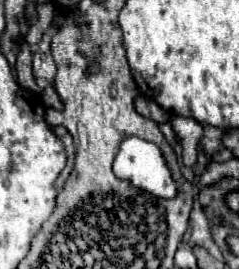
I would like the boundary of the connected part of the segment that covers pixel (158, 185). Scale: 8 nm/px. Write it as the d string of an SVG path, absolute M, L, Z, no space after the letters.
M130 136L120 144L120 152L114 160L114 174L158 198L178 196L178 182L174 180L162 150L154 142L146 142L138 136Z

